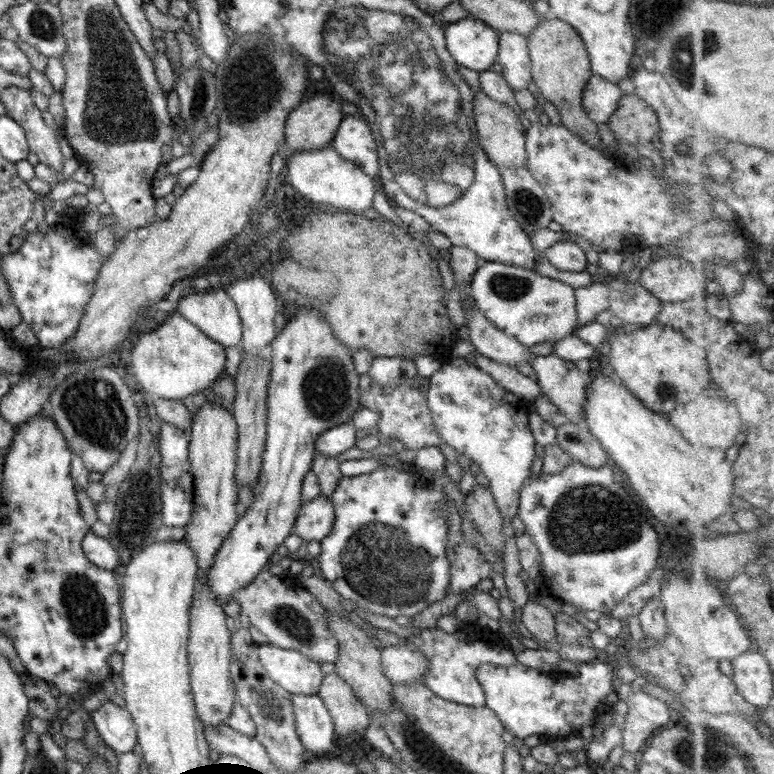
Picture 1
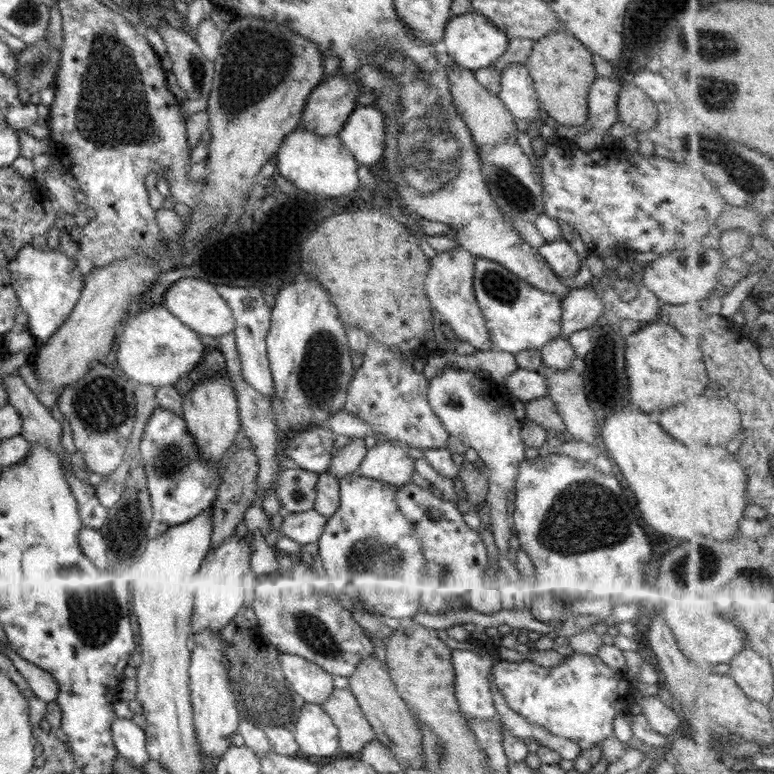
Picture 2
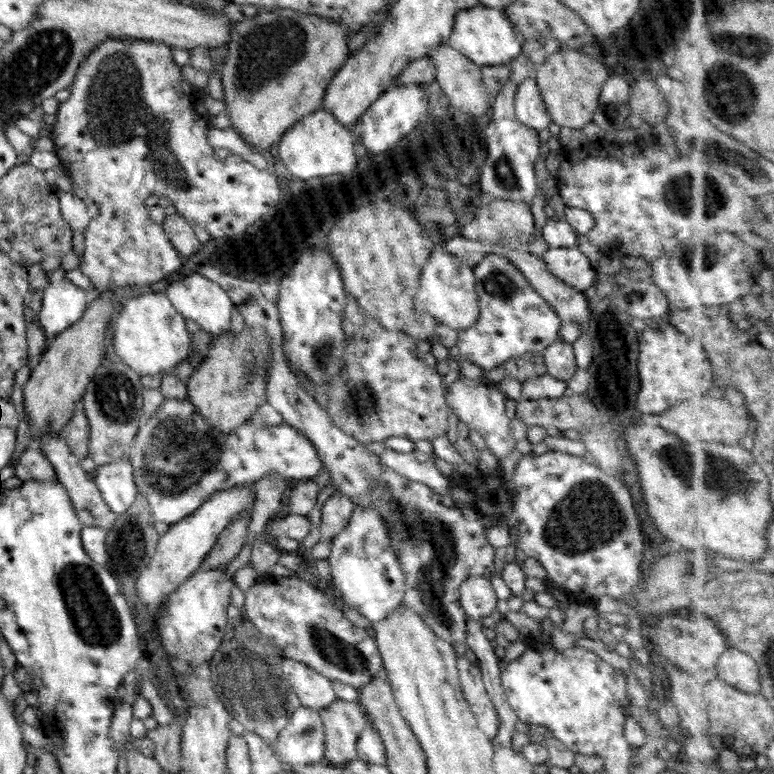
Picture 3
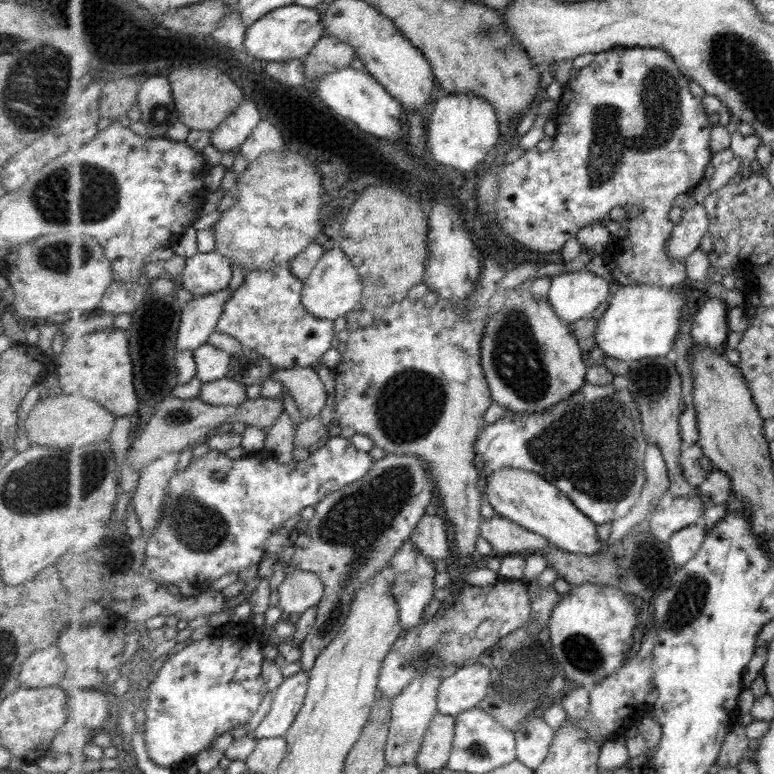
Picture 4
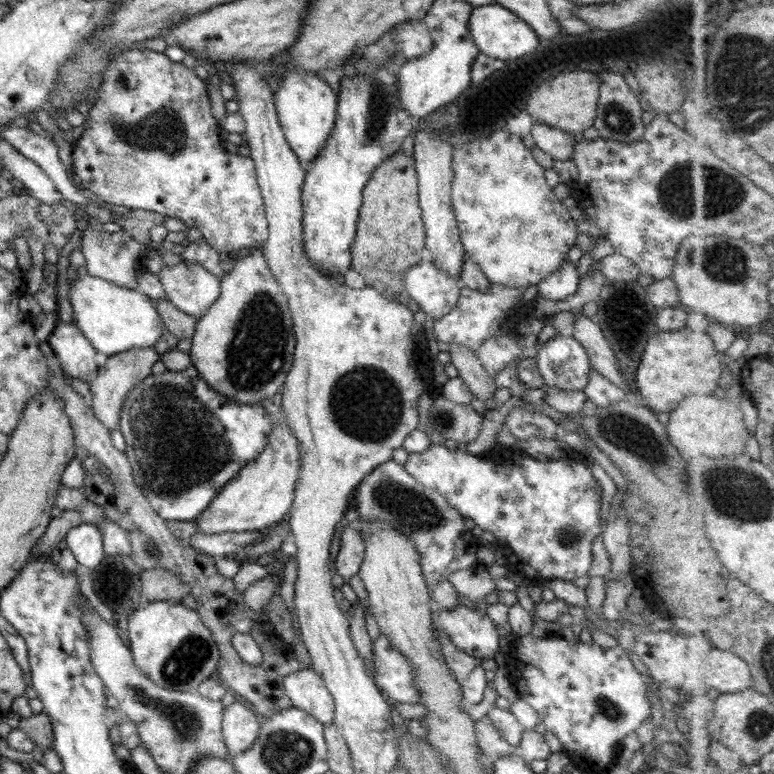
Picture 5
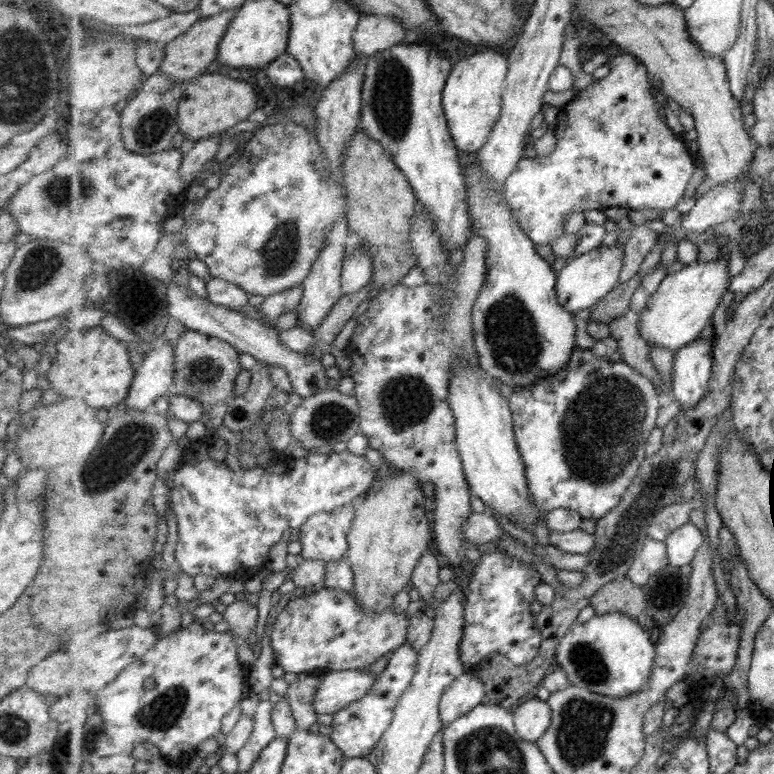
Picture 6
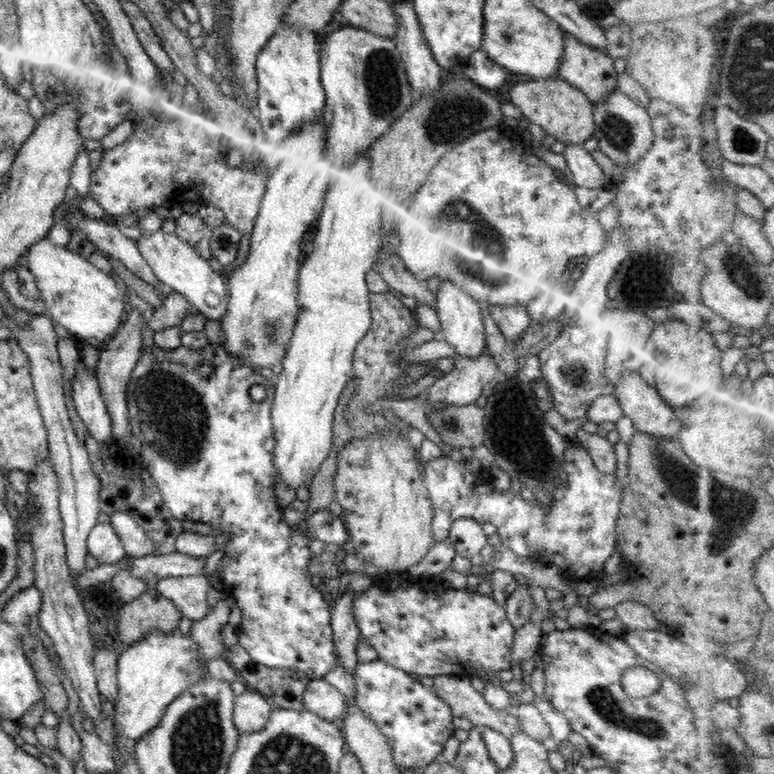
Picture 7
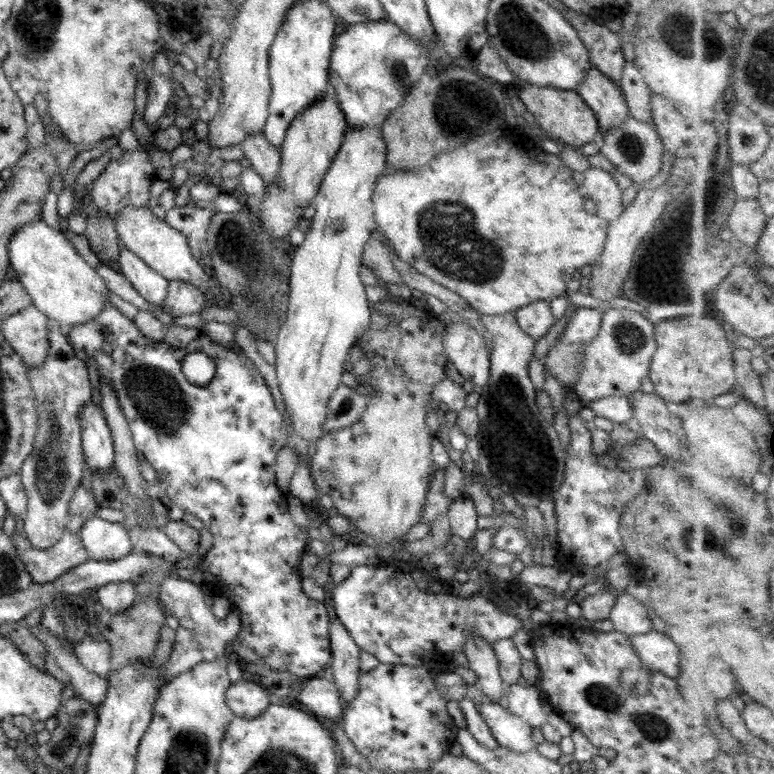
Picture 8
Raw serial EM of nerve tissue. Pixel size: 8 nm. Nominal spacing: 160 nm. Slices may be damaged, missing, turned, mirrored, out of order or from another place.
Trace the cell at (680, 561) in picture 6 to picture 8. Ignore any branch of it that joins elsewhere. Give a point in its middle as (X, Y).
(103, 541)

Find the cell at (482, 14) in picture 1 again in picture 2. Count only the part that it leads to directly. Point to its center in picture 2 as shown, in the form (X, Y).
(517, 16)

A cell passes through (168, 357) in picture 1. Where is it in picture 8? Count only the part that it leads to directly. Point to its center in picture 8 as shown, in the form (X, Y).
(59, 284)

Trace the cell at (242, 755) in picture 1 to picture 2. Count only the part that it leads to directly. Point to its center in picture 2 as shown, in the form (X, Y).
(296, 771)

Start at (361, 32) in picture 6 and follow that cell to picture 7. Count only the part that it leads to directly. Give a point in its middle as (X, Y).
(364, 11)

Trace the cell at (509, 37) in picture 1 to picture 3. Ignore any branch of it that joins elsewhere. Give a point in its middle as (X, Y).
(529, 108)

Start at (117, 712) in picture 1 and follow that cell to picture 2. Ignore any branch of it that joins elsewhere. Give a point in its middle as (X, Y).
(128, 738)

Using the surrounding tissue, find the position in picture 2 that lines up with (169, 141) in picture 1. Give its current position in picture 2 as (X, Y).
(164, 141)

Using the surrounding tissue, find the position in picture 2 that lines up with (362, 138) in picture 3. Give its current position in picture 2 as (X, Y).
(357, 138)

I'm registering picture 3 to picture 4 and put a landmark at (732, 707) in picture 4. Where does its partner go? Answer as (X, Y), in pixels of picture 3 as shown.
(41, 707)

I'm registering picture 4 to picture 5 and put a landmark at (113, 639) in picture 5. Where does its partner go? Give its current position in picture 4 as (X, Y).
(660, 639)

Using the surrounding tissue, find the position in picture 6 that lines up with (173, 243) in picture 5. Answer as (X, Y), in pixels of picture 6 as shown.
(600, 243)

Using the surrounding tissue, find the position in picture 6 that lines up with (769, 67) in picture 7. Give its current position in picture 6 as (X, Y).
(0, 69)

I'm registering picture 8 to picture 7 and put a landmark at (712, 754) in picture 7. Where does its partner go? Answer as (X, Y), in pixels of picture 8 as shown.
(707, 752)

